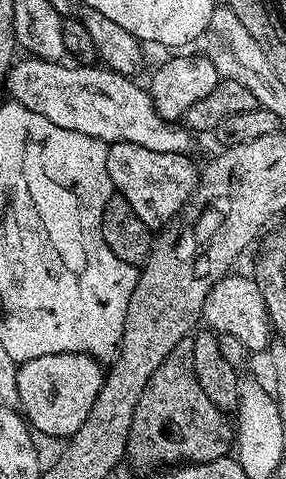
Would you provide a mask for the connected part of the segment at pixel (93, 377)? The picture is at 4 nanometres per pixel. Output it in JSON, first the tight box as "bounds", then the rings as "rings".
{"bounds":[17,353,106,439],"rings":[[[39,353],[29,355],[18,364],[17,386],[19,387],[19,409],[26,422],[38,434],[68,439],[83,419],[91,415],[95,399],[105,382],[106,370],[102,362],[86,353]]]}

